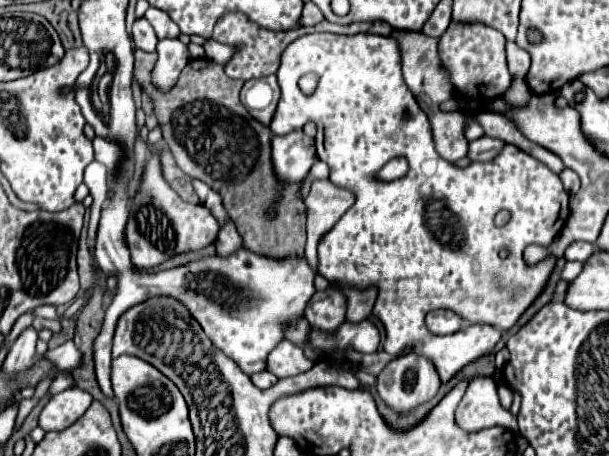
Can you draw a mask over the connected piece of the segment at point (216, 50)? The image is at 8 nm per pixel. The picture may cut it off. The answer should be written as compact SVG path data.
M207 39L205 41L205 45L203 45L203 49L205 49L205 55L209 57L209 59L213 59L213 61L217 61L217 63L225 63L225 61L229 61L231 57L231 53L233 53L233 49L231 47L227 47L227 45L221 45L221 43L215 43L213 39Z

